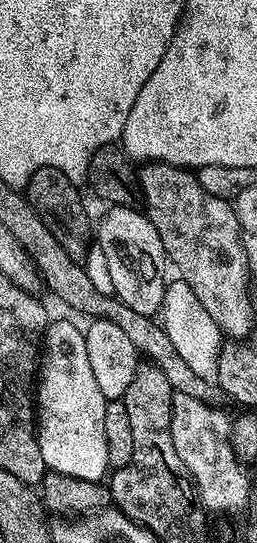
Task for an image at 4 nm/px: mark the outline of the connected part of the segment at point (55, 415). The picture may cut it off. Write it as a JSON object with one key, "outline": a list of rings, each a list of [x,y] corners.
{"outline":[[[58,319],[55,323],[53,320],[44,336],[44,350],[40,355],[40,382],[36,387],[36,430],[40,457],[44,457],[47,472],[55,471],[64,477],[76,477],[80,481],[92,483],[102,483],[107,478],[111,470],[108,441],[104,438],[104,409],[107,402],[92,373],[83,328],[78,328],[70,319]]]}

